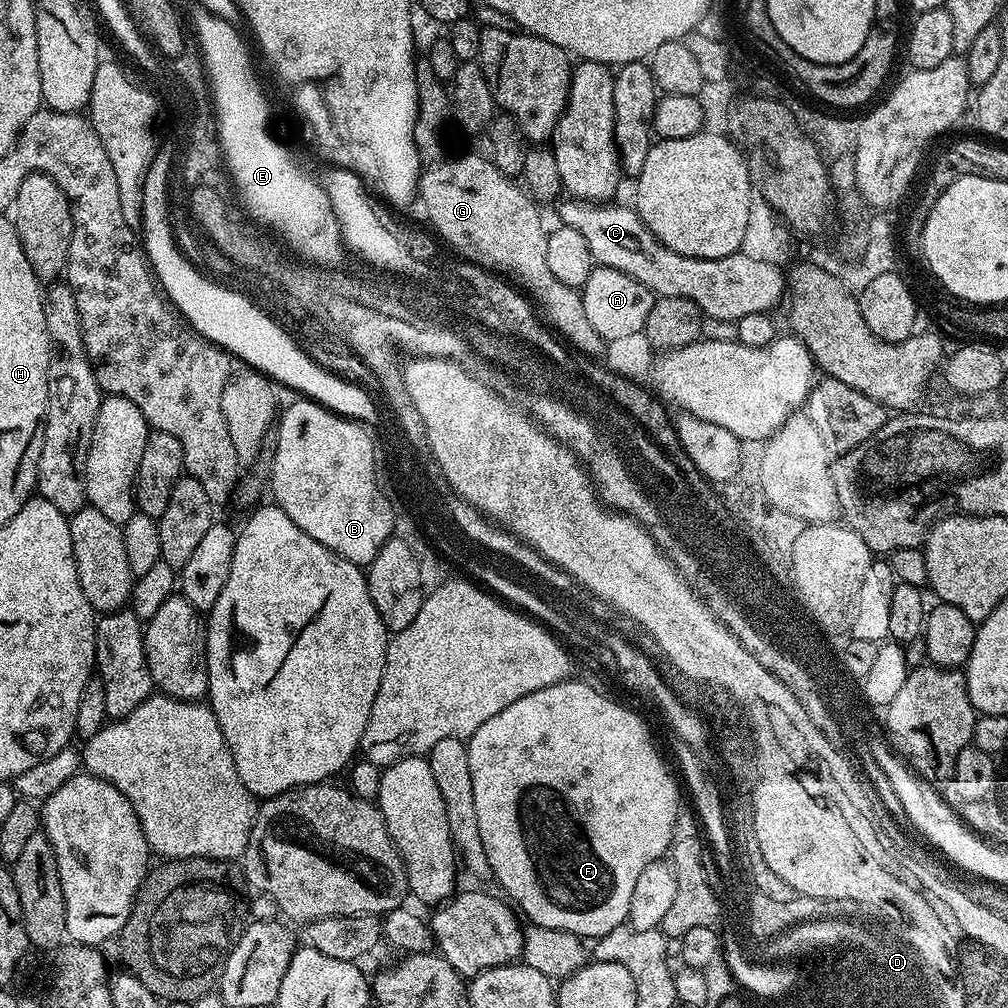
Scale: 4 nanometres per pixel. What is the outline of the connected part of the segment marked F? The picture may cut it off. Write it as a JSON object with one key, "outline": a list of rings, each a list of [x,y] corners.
{"outline":[[[576,679],[560,680],[554,686],[546,686],[542,690],[534,690],[534,694],[518,698],[518,702],[510,702],[510,706],[498,710],[494,718],[482,722],[482,726],[474,730],[466,743],[470,758],[470,782],[474,782],[474,807],[478,809],[478,834],[482,834],[482,846],[486,846],[486,858],[490,858],[491,879],[504,887],[503,895],[521,913],[524,911],[532,924],[566,930],[581,938],[599,938],[627,921],[638,874],[642,874],[642,870],[646,870],[646,866],[654,861],[664,860],[671,849],[677,835],[676,815],[680,812],[680,792],[659,750],[652,745],[645,717],[623,704],[616,708],[619,699],[603,696],[598,689]]]}

